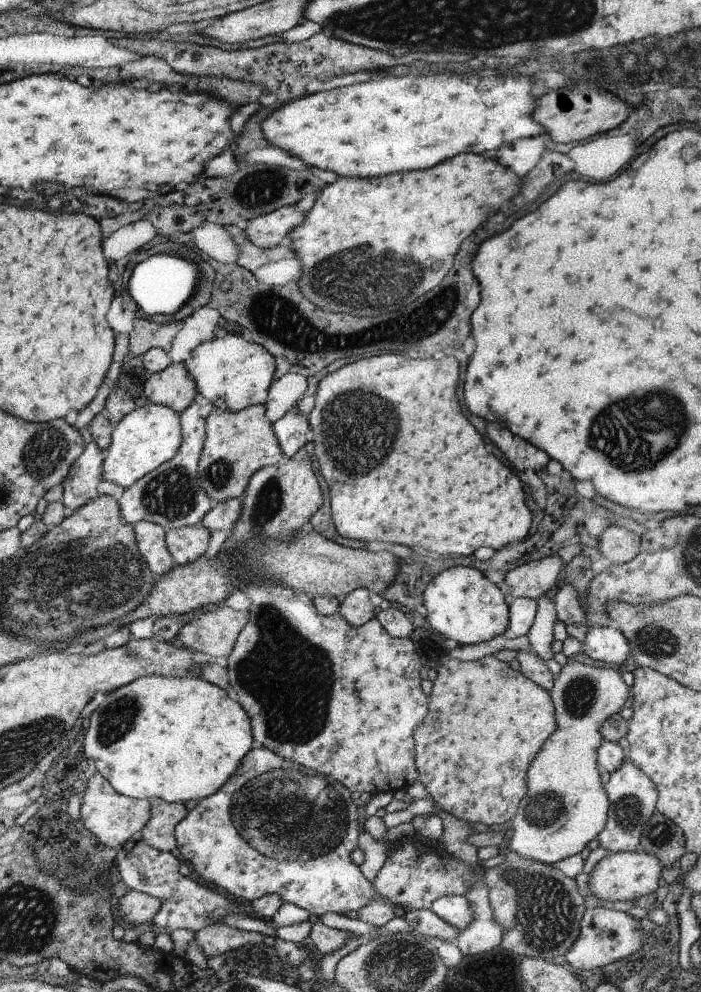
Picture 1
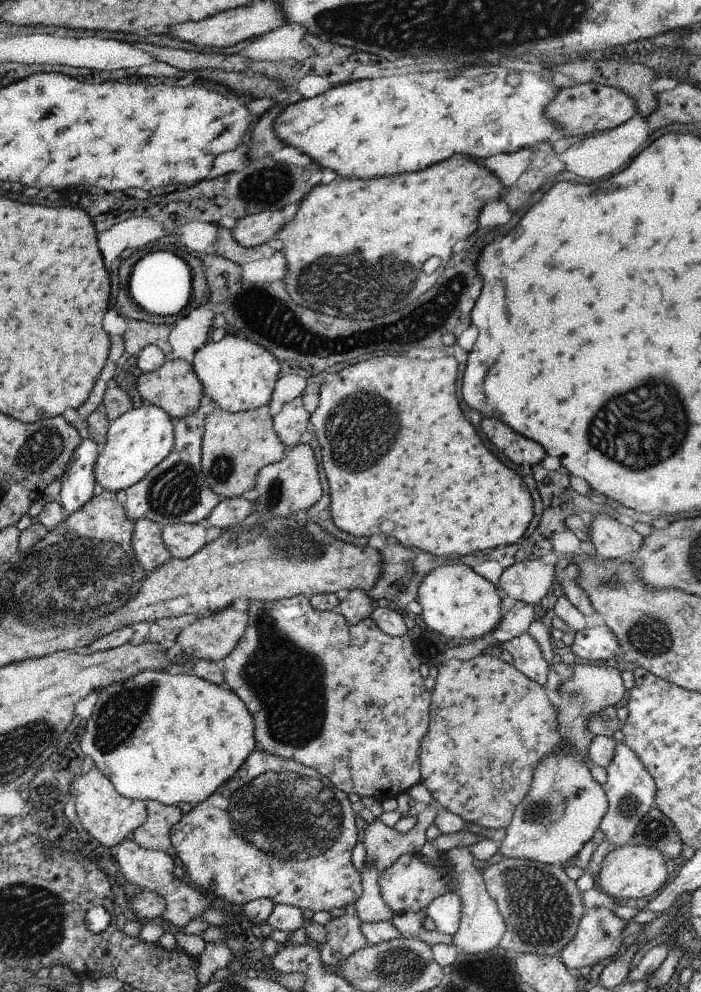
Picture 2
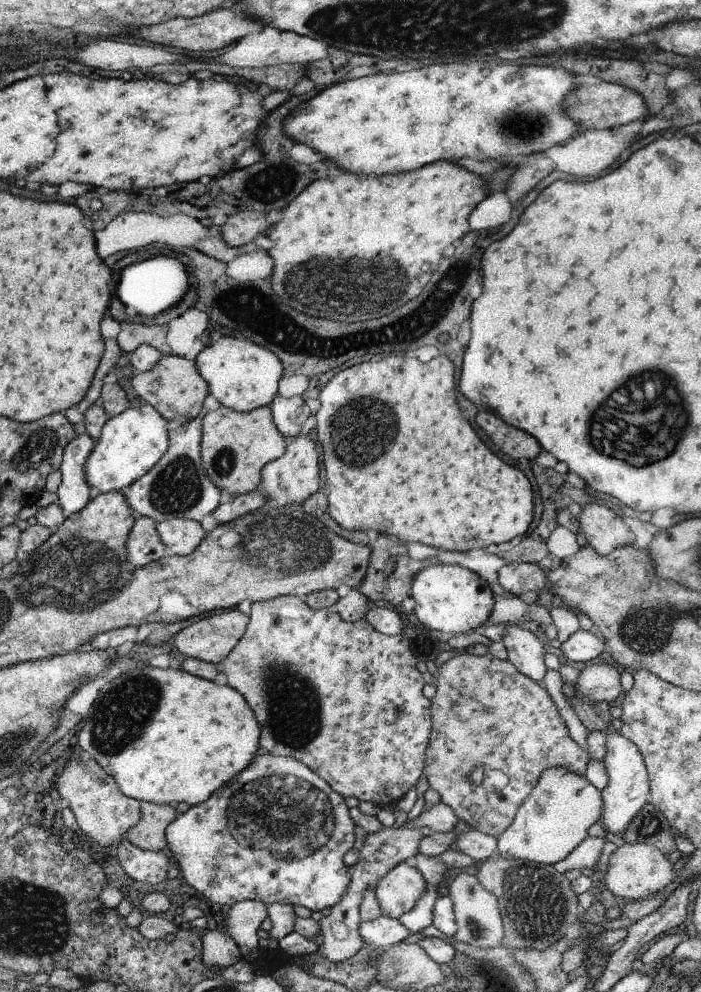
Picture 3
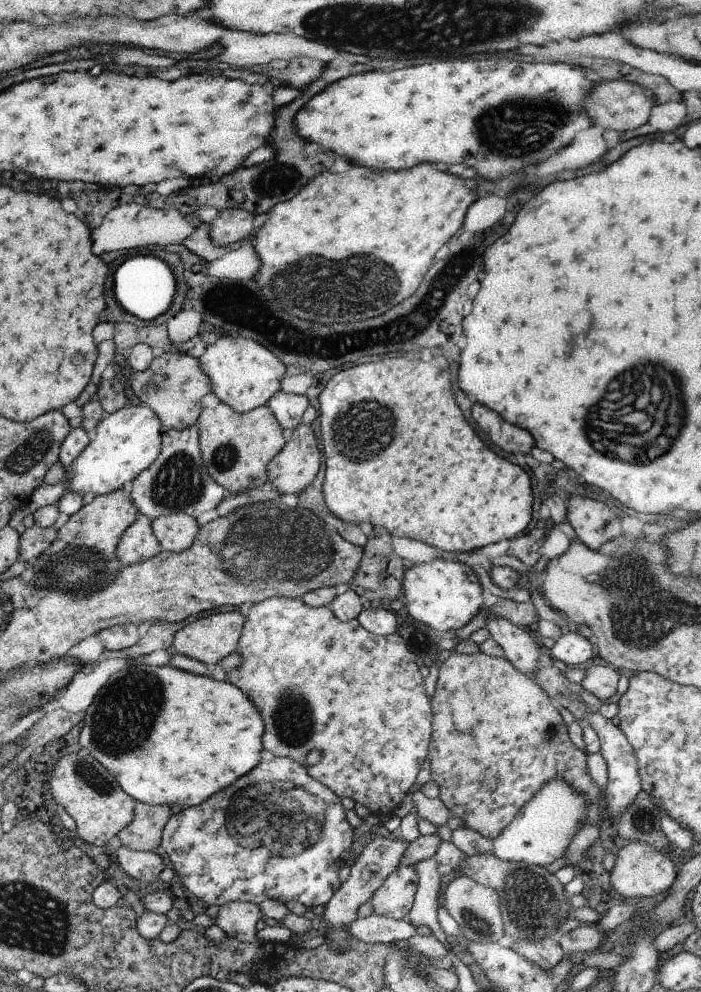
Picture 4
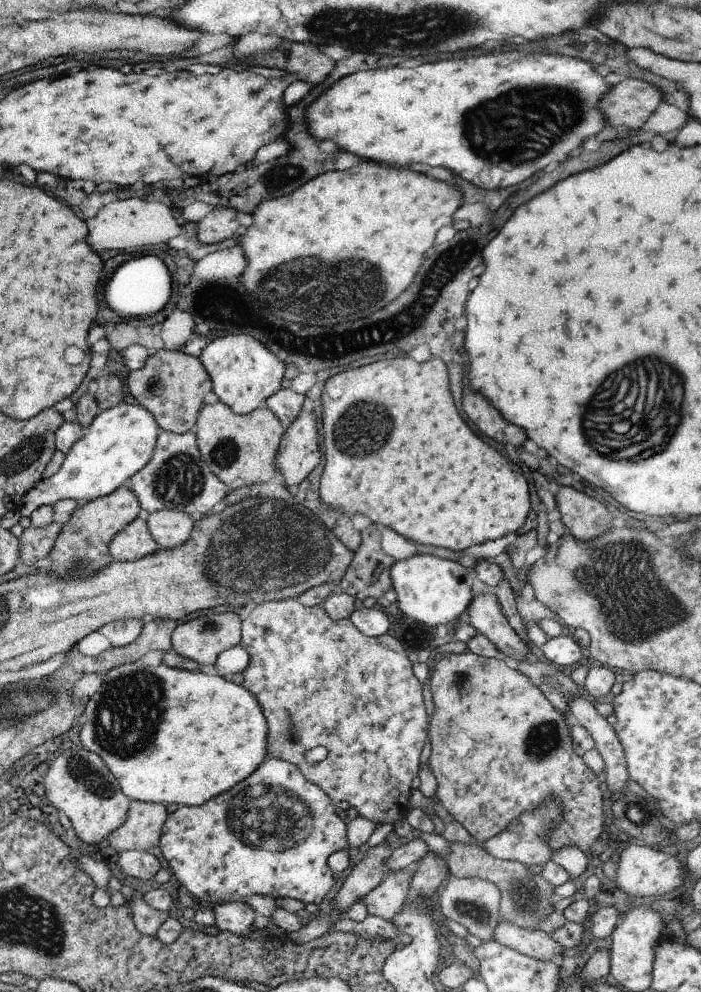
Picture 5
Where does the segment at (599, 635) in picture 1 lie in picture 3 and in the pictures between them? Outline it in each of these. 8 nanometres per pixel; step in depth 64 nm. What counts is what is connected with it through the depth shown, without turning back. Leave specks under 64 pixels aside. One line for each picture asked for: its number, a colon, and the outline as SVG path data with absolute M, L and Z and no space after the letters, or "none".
2: M599 626L599 628L579 630L567 648L575 658L595 664L597 660L599 662L613 660L617 652L617 642L607 628Z
3: M577 630L561 644L561 648L555 650L555 654L565 656L567 664L569 662L589 662L593 658L605 656L605 644L595 640L593 634Z

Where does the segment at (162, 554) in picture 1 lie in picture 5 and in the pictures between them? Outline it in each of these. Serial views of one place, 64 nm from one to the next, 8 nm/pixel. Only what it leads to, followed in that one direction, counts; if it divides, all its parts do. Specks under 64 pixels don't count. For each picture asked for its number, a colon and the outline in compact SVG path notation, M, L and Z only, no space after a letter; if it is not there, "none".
2: M137 520L131 534L131 550L135 564L145 572L153 572L171 558L161 540L161 526L151 520Z
3: M135 518L125 542L125 558L133 568L145 568L165 554L165 546L155 530L157 522L151 518Z
4: M141 514L127 530L123 530L117 548L115 558L121 566L139 564L143 560L149 560L161 552L161 546L151 530L151 518Z
5: M143 514L123 526L119 532L115 532L115 536L107 542L107 554L113 562L131 562L157 550L159 546L155 546L155 542L151 540L145 528Z

